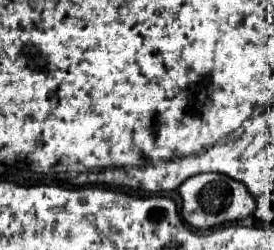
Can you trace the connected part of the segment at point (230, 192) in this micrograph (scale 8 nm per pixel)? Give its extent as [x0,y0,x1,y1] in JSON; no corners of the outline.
[178,174,256,228]

